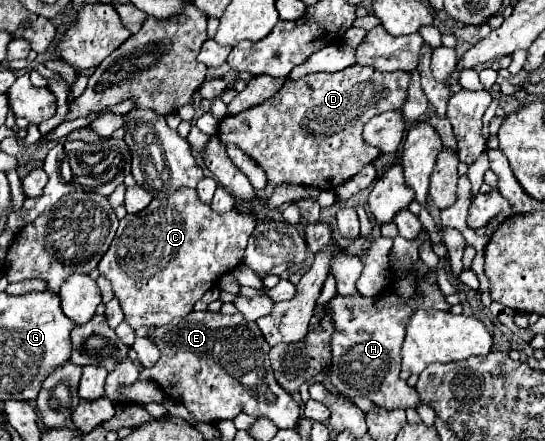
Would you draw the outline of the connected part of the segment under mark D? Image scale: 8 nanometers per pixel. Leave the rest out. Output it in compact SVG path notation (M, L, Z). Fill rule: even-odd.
M358 64L334 74L308 74L298 80L286 80L274 98L240 114L228 116L228 120L220 120L216 136L222 144L232 142L250 158L254 158L264 168L270 186L294 182L320 190L336 190L336 186L358 174L380 154L362 142L362 128L372 116L378 116L386 110L402 110L408 98L410 80L412 72L378 72L370 66Z

